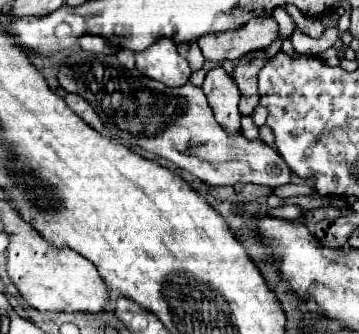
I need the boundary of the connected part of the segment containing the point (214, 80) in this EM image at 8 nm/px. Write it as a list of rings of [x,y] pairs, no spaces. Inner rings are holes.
[[[213,68],[207,72],[203,82],[203,92],[213,108],[215,120],[225,126],[229,134],[237,134],[241,130],[241,114],[239,114],[239,88],[231,80],[231,76],[221,68]]]

